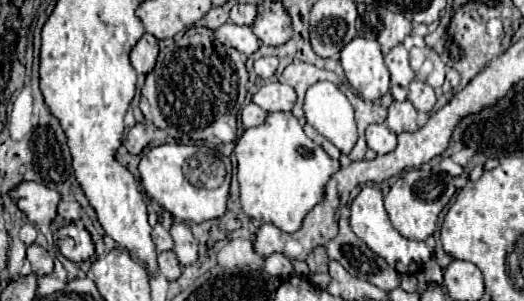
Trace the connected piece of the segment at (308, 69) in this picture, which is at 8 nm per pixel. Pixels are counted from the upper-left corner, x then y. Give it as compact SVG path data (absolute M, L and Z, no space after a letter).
M292 62L290 66L286 66L286 70L282 72L280 76L280 82L292 86L298 94L298 100L294 104L294 110L292 114L294 116L304 116L304 110L302 110L302 104L304 104L304 94L308 90L310 84L316 84L320 80L330 80L330 82L340 82L340 78L334 74L334 72L328 72L328 70L320 70L312 64L306 64L306 62Z

